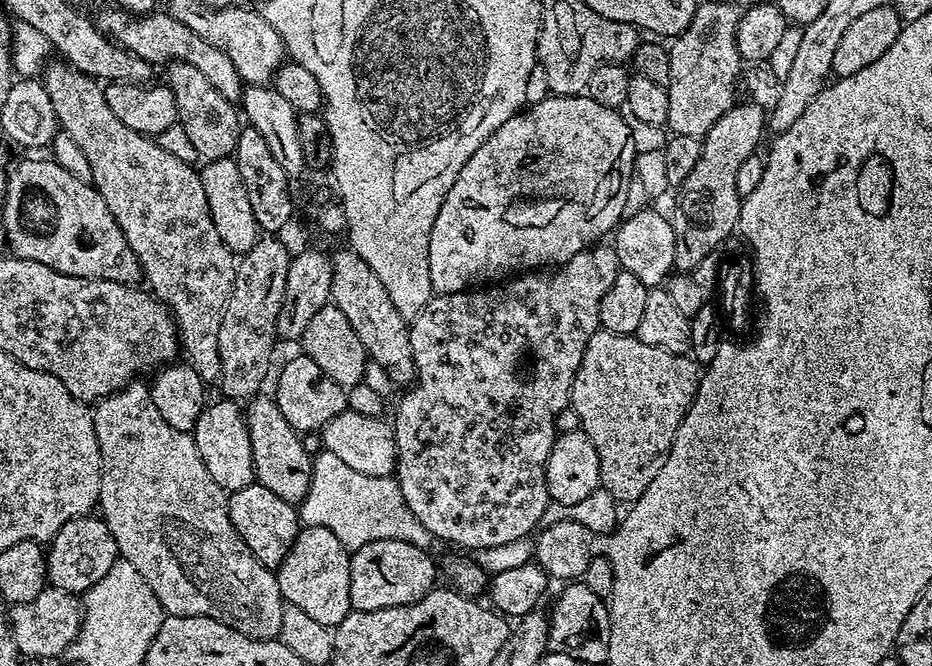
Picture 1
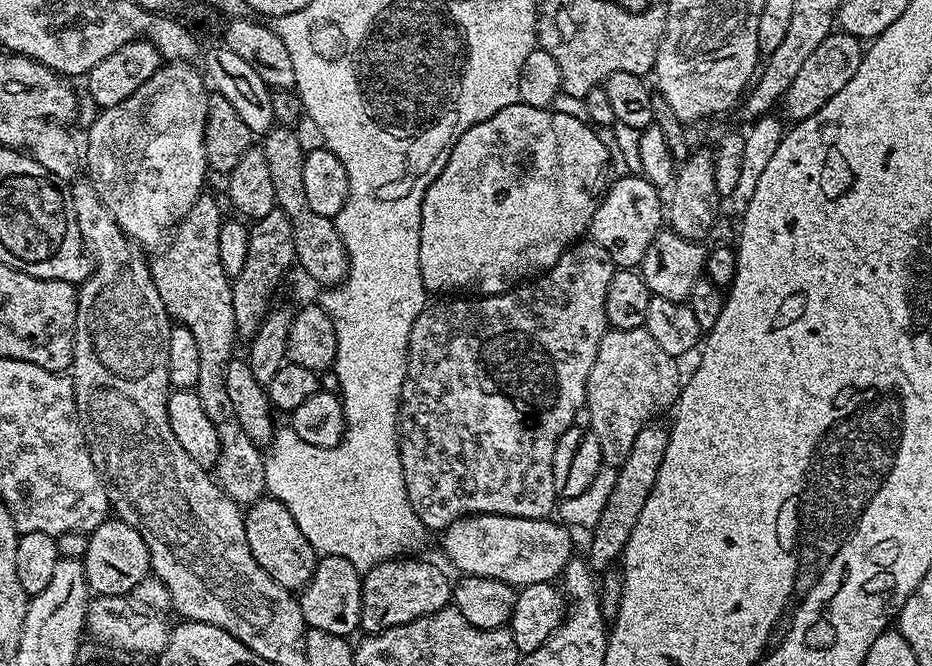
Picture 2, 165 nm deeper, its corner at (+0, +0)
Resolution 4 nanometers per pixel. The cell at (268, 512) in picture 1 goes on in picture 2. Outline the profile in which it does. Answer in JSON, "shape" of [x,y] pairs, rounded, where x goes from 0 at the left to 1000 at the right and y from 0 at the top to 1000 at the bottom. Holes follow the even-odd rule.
{"shape":[[[280,748],[262,769],[264,790],[264,814],[268,814],[268,832],[298,874],[298,880],[310,886],[324,886],[333,874],[339,854],[341,832],[328,814],[328,802],[320,796],[320,784],[315,784],[315,772],[303,760],[303,754],[291,748]]]}

